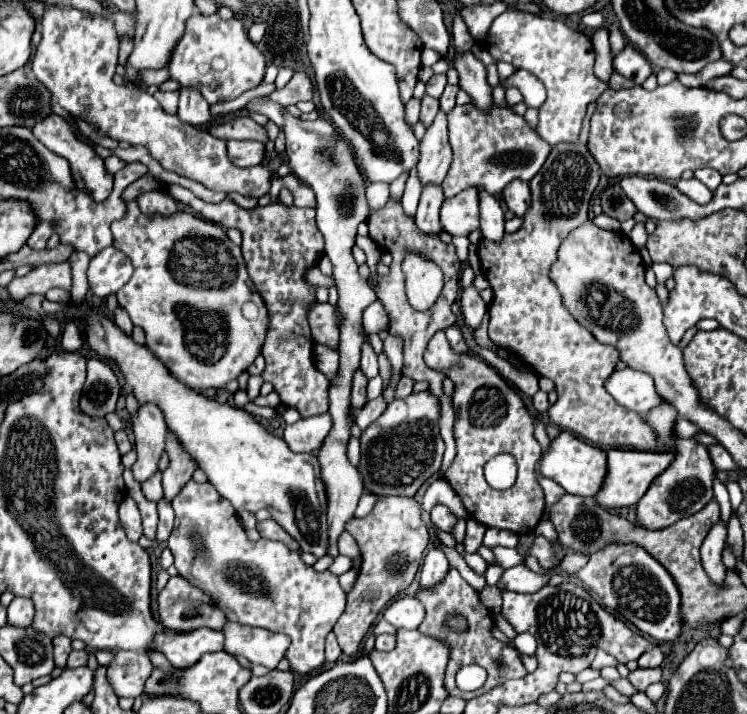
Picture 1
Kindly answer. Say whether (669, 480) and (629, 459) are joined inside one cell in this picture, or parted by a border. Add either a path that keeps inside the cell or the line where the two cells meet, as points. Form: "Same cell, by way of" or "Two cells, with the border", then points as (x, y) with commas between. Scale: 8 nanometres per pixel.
Two cells, with the border (636, 505), (651, 487), (653, 480), (656, 480), (657, 476), (665, 472), (675, 461), (676, 452), (666, 451)

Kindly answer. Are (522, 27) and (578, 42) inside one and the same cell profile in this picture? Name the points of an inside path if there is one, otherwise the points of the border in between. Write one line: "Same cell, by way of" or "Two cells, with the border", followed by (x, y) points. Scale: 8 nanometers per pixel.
Same cell, by way of (548, 43)

